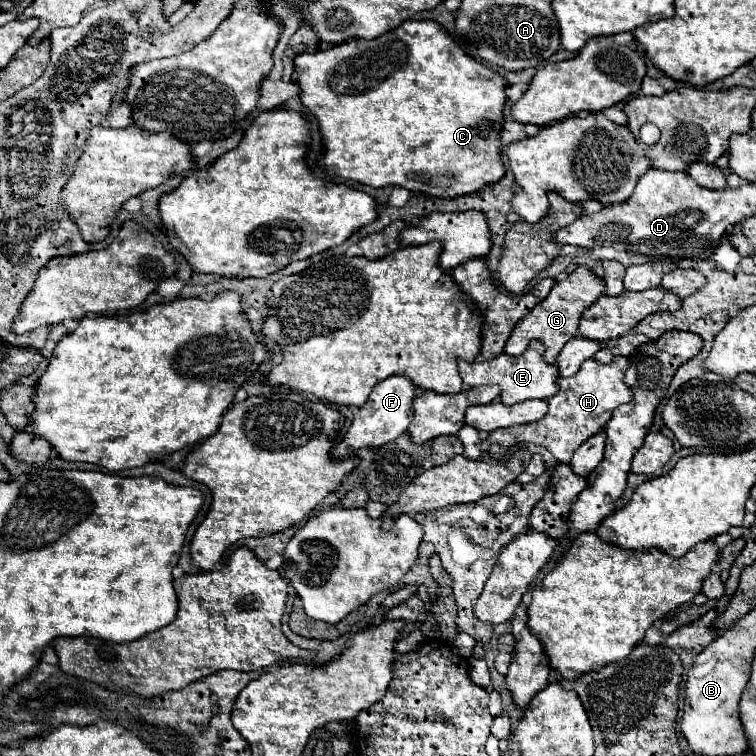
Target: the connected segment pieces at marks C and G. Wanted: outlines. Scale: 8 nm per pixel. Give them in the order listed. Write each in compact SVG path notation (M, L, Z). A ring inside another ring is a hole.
M406 20L396 30L390 30L374 40L348 40L342 44L334 44L326 50L318 50L316 54L300 54L294 60L298 86L300 86L300 100L302 104L318 118L320 130L324 136L324 156L322 166L326 172L342 176L346 180L356 180L360 184L368 184L372 188L382 186L402 186L412 192L422 192L438 198L458 198L466 194L478 192L486 184L494 184L504 176L504 164L502 164L502 144L500 144L500 124L502 124L502 112L506 104L506 80L484 66L482 62L468 56L446 32L446 28L434 20Z
M578 266L572 274L568 274L568 278L558 280L554 284L552 292L548 294L548 298L542 300L540 304L536 304L534 310L518 322L518 326L514 328L510 340L506 342L506 354L518 356L526 350L530 340L542 340L546 344L544 358L546 358L546 362L554 364L560 350L562 350L562 346L578 334L578 322L580 322L582 312L590 304L594 304L604 294L604 290L606 290L606 286L604 286L602 278L598 278L588 266Z

